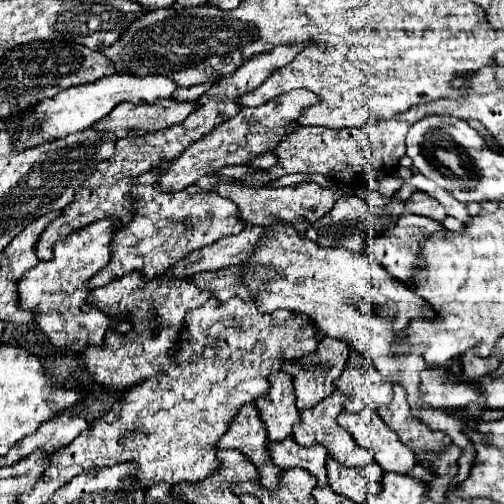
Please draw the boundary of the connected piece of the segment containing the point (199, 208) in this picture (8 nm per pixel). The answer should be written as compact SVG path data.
M152 171L144 173L142 177L134 177L134 185L130 185L134 219L114 233L114 241L110 245L110 263L106 269L102 269L102 273L96 273L90 279L92 289L134 271L142 273L144 277L156 277L174 267L194 249L206 247L220 237L234 235L244 229L244 221L238 217L238 209L230 199L224 199L214 191L204 191L196 185L176 193L162 193L160 187L154 185L156 179L158 173Z

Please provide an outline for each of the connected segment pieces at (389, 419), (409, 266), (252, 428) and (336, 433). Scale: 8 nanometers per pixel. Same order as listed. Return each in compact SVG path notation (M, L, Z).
M394 383L392 403L388 407L378 407L378 413L380 413L382 421L394 433L398 433L398 439L416 453L418 451L430 451L430 449L444 449L452 443L446 433L432 431L422 423L422 419L414 417L412 409L406 401L406 391L398 383Z
M402 215L398 217L398 225L394 229L386 229L386 233L370 233L370 239L366 241L366 255L370 255L378 265L382 265L392 277L398 277L402 283L410 281L410 275L414 273L416 261L418 261L418 251L420 243L424 237L432 235L434 231L444 229L440 223L428 217L418 217L418 215Z
M244 405L244 409L236 413L234 421L230 421L228 431L220 437L218 449L236 449L244 453L258 469L262 485L274 489L282 469L272 463L266 443L266 429L258 417L258 409L254 405Z
M332 393L330 397L326 397L324 401L320 401L318 405L314 405L314 409L304 409L302 411L302 421L298 421L298 425L294 425L294 441L300 443L300 445L314 445L314 443L320 443L328 449L328 453L338 459L340 463L344 465L350 465L350 467L362 467L366 463L372 461L372 453L368 449L362 449L350 435L348 431L344 431L342 427L338 427L336 423L336 415L344 409L344 395L342 393Z

